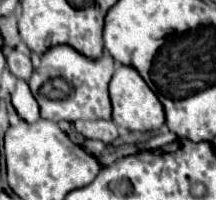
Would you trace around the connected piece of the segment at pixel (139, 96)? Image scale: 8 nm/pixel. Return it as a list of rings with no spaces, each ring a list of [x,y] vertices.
[[[120,65],[110,81],[112,119],[130,131],[158,131],[164,125],[164,109],[152,89],[134,67]]]

